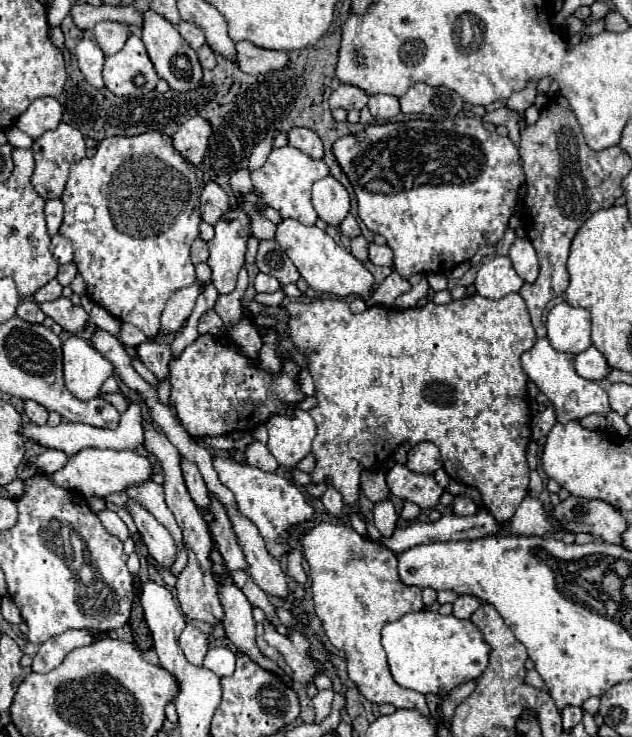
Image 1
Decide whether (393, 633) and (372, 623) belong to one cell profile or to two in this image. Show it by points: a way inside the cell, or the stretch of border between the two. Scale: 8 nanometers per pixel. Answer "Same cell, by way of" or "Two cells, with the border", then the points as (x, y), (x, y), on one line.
Two cells, with the border (426, 608), (404, 614), (399, 620), (386, 624), (381, 631), (381, 643), (386, 651), (390, 672), (394, 680), (402, 688), (426, 695)

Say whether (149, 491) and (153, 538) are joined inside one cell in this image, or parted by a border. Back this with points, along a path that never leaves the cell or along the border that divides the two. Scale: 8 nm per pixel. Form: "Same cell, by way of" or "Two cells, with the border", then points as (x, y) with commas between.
Two cells, with the border (129, 499), (138, 502), (160, 524), (163, 524), (176, 541), (179, 549)

